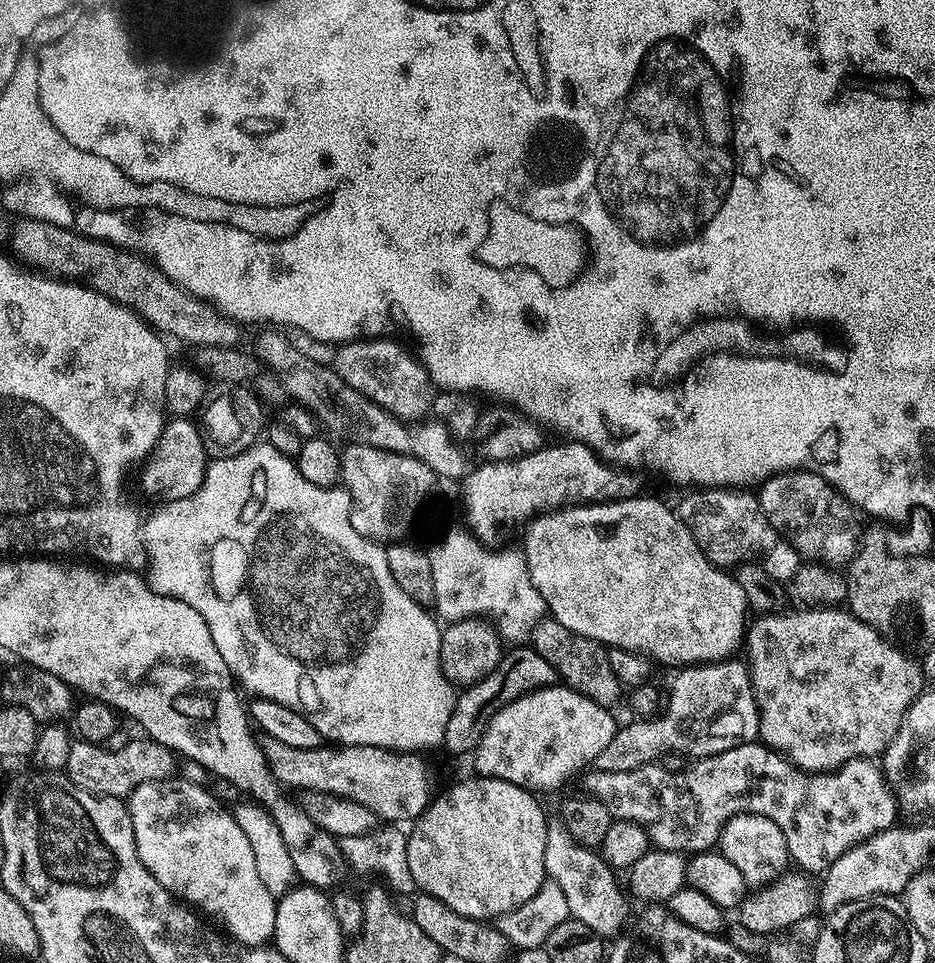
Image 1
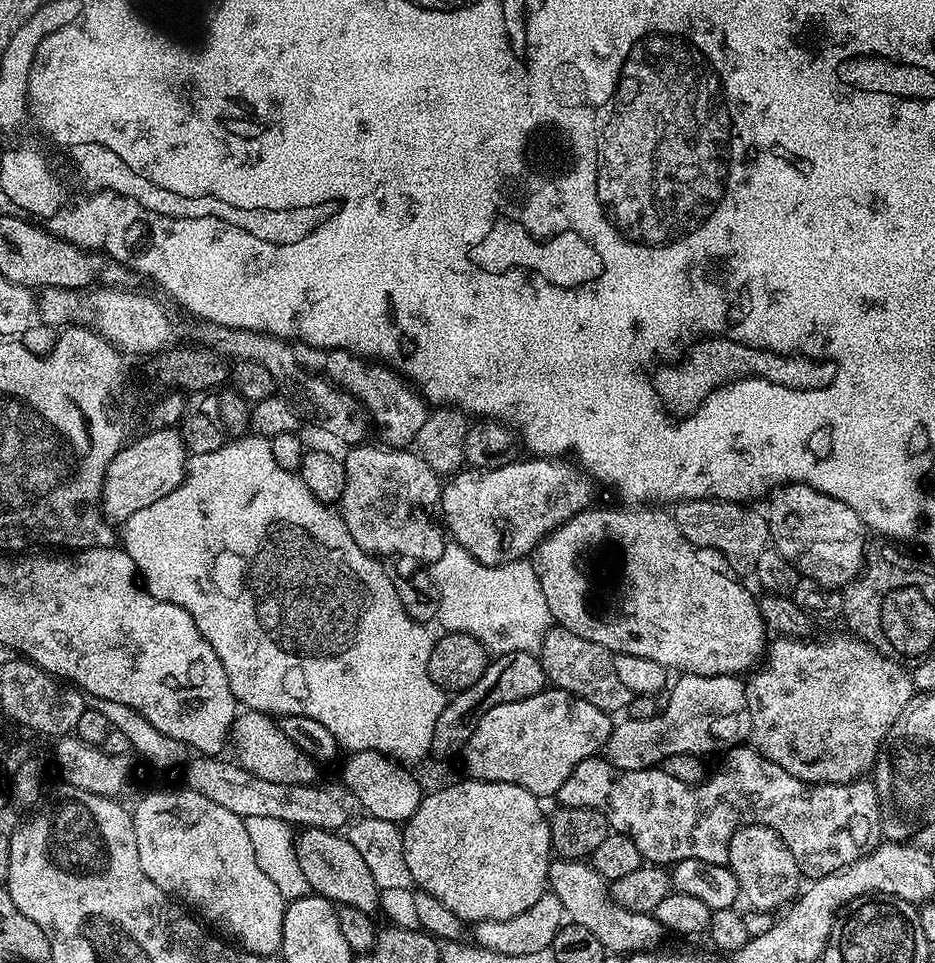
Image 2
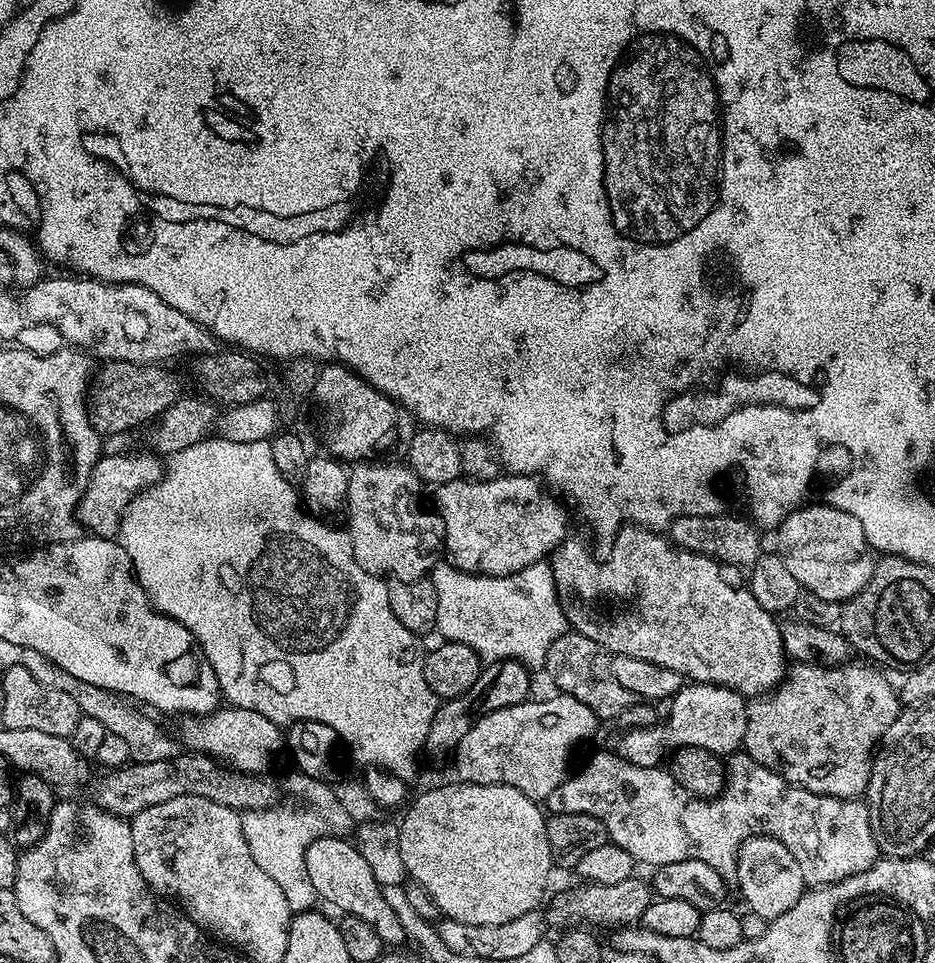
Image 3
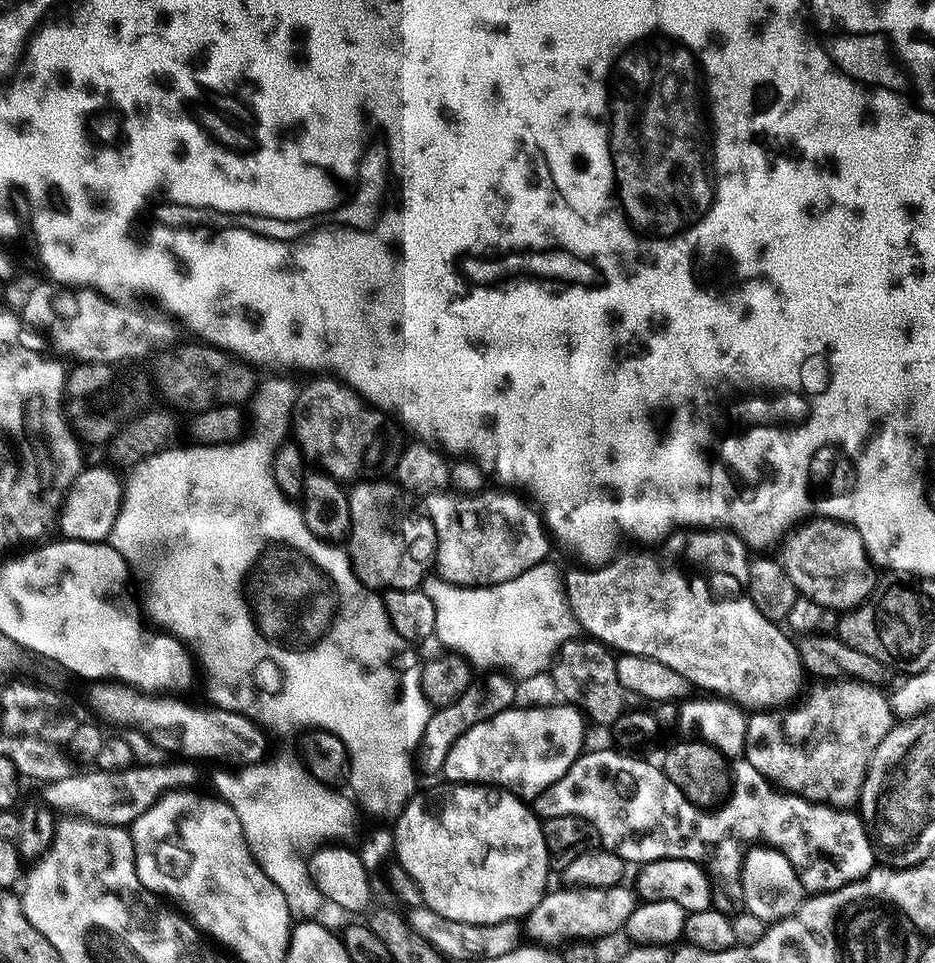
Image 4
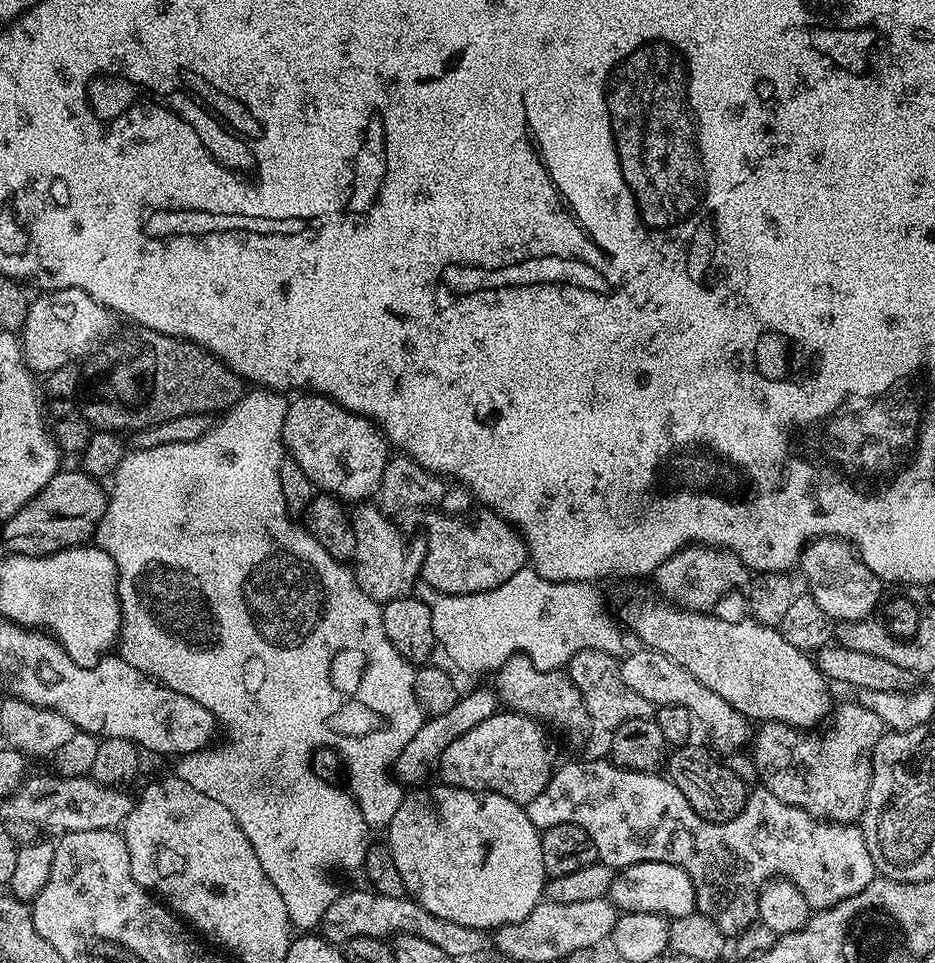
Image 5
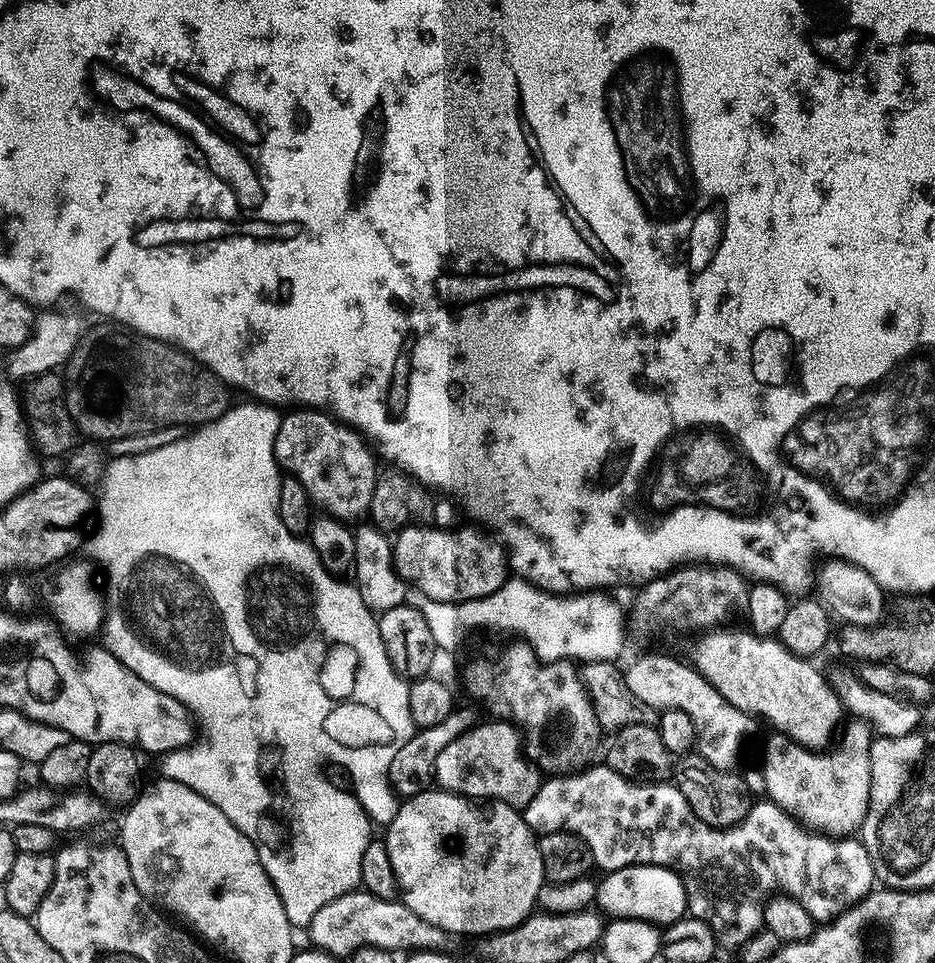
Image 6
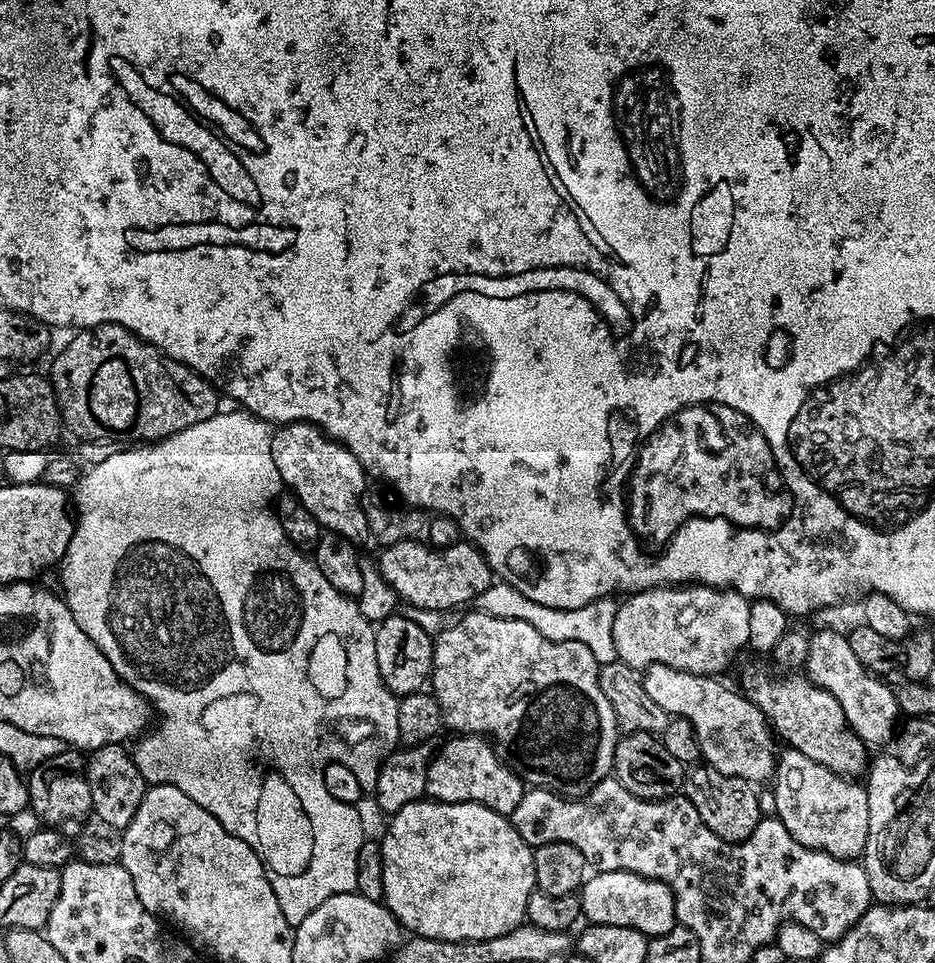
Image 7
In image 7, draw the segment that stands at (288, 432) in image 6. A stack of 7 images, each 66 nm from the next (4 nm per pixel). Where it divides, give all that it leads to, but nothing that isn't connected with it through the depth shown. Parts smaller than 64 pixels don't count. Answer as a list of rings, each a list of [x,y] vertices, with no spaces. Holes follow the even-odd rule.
[[[307,420],[284,422],[273,431],[272,457],[278,466],[281,481],[300,495],[301,502],[305,504],[303,507],[321,529],[335,533],[348,542],[369,539],[364,500],[369,473],[345,444]]]

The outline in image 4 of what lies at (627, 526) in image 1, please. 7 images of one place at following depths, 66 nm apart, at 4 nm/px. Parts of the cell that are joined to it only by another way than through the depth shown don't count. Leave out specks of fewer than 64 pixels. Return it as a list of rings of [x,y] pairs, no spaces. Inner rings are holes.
[[[617,555],[608,561],[607,564],[597,567],[595,570],[580,570],[584,572],[567,573],[564,576],[564,587],[568,594],[568,601],[571,602],[572,612],[576,615],[577,623],[581,629],[586,628],[593,639],[607,644],[609,648],[620,654],[638,654],[646,658],[654,658],[662,662],[662,666],[670,666],[670,670],[678,670],[688,679],[689,685],[705,688],[705,693],[715,694],[720,698],[727,698],[734,704],[739,704],[745,710],[780,710],[791,705],[792,700],[800,692],[800,687],[806,681],[806,673],[800,661],[800,649],[794,643],[793,637],[779,623],[763,617],[748,598],[742,600],[715,600],[712,592],[700,580],[688,581],[680,572],[664,568],[652,556],[623,556]]]

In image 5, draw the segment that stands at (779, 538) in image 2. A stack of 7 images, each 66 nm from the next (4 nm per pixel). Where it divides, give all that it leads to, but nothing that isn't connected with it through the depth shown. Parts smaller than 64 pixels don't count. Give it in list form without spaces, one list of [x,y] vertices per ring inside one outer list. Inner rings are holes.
[[[835,536],[819,537],[800,553],[799,571],[804,571],[808,583],[806,592],[833,621],[861,620],[880,607],[882,582],[860,561],[853,545],[836,539]]]

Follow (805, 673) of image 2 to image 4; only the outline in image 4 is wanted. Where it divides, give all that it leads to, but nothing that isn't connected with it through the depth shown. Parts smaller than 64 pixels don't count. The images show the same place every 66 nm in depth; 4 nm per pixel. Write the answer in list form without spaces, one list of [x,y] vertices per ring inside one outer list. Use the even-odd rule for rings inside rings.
[[[841,678],[835,682],[824,682],[813,690],[805,704],[797,706],[788,706],[783,710],[756,710],[748,716],[748,725],[746,726],[746,742],[744,743],[743,759],[750,762],[750,766],[754,766],[754,770],[758,770],[758,774],[762,774],[762,778],[766,778],[770,783],[776,785],[782,792],[793,792],[795,796],[800,796],[803,800],[809,800],[811,804],[829,804],[831,808],[843,808],[852,810],[860,803],[860,791],[864,785],[864,779],[868,773],[868,763],[874,754],[874,750],[878,746],[878,742],[882,742],[882,738],[886,738],[886,734],[892,729],[894,717],[892,707],[888,704],[888,697],[875,684],[864,684],[860,680],[850,680]]]

